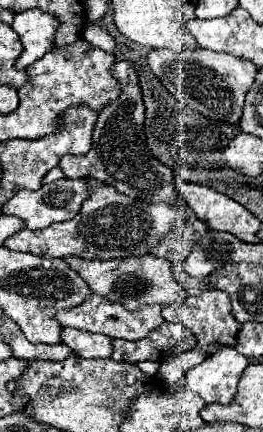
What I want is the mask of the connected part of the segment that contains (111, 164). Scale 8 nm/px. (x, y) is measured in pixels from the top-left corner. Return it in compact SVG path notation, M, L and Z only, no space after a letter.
M120 61L114 65L112 73L116 79L120 79L120 91L122 95L112 101L100 115L94 127L92 137L92 149L86 155L80 157L62 157L60 169L68 179L84 179L94 177L106 185L112 185L116 191L136 199L146 199L150 203L174 203L176 201L176 185L174 185L174 171L160 161L154 161L146 147L144 137L144 101L142 101L142 89L138 81L138 71L132 63Z

